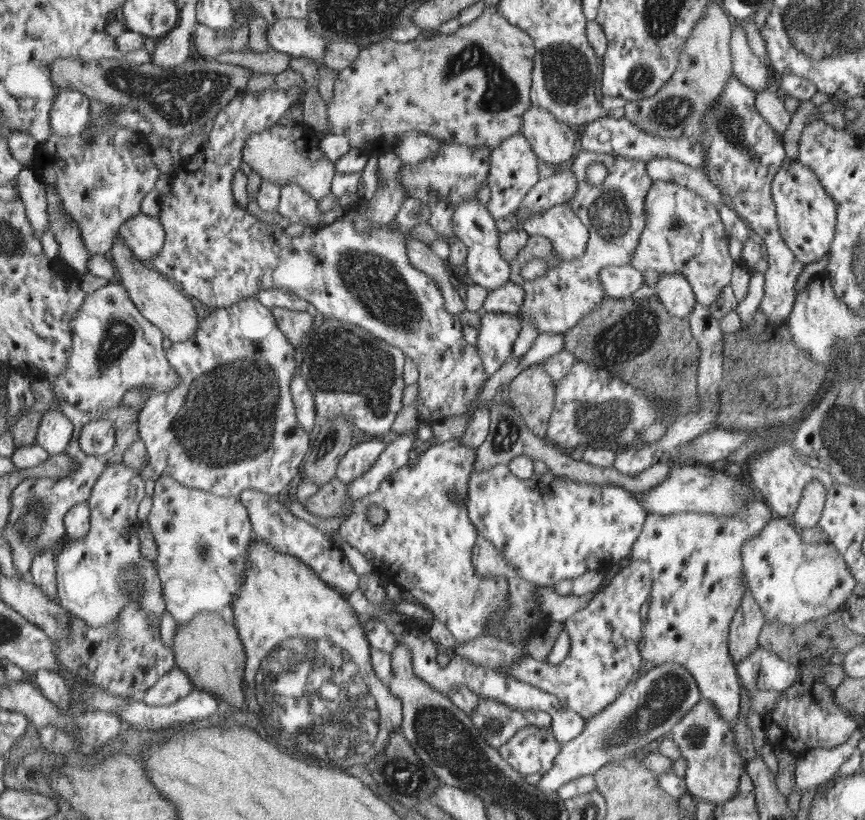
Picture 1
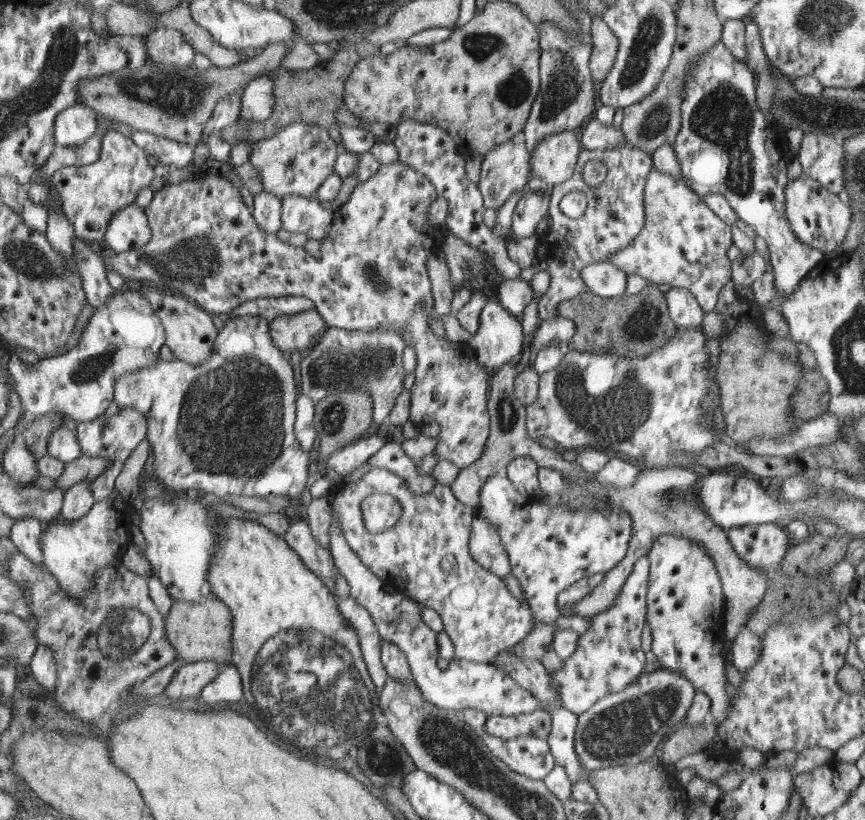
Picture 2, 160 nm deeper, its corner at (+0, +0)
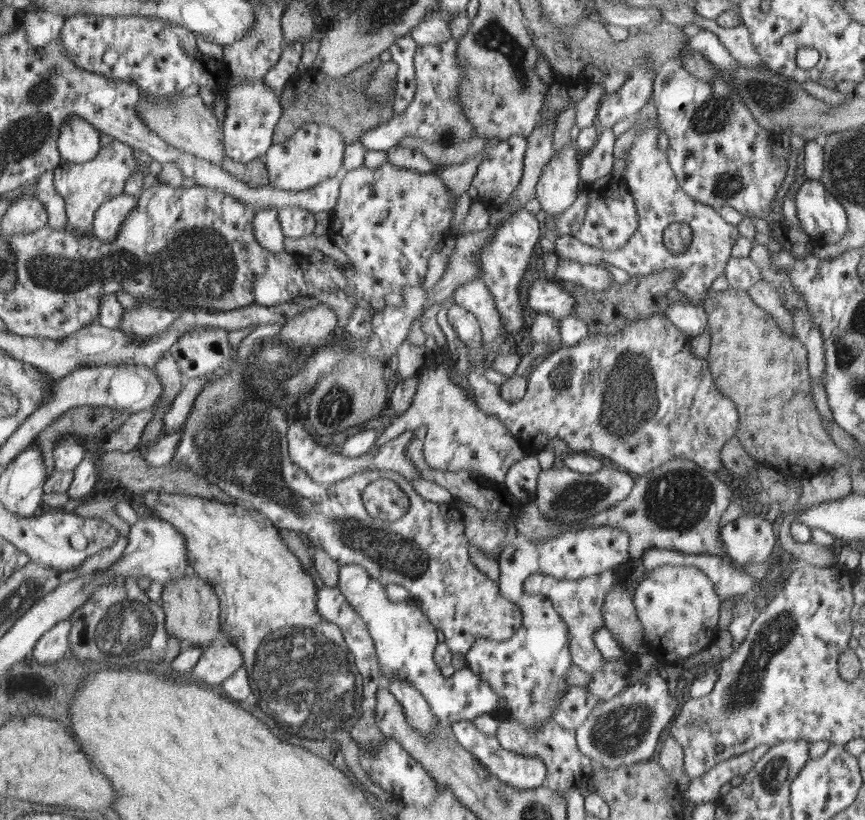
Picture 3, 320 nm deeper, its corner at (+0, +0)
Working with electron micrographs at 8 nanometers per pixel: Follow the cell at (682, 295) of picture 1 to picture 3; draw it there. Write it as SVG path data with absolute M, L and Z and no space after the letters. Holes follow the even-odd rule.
M670 304L664 316L692 338L708 331L708 315L702 304Z

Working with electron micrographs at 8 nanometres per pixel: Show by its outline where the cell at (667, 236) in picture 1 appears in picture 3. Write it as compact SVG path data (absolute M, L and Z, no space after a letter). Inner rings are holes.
M648 100L637 114L638 121L642 121L638 125L642 134L638 136L637 144L626 155L629 160L627 180L636 198L639 214L639 225L632 240L620 249L615 249L585 245L575 236L567 235L559 239L558 251L561 255L571 256L580 263L596 266L610 264L626 271L630 276L648 276L665 269L674 269L682 274L676 281L675 288L683 292L691 304L703 304L712 282L725 273L732 247L740 235L738 227L726 222L717 209L695 202L678 185L667 155L657 144L660 133L656 130L656 114L655 104ZM673 222L686 222L692 229L692 241L684 254L674 255L664 245L662 231Z

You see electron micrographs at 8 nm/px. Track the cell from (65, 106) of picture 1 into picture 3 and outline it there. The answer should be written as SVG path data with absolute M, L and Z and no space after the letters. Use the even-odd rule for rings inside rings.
M69 119L58 134L57 147L67 163L91 162L100 153L100 134L86 120Z

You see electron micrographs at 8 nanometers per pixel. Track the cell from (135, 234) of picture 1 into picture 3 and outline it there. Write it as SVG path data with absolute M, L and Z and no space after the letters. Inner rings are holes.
M122 194L105 203L95 212L93 235L104 242L113 241L122 224L130 217L130 212L136 208L137 199L130 195Z

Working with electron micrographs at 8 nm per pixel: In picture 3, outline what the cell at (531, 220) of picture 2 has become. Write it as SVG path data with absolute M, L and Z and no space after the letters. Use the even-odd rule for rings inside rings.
M522 208L514 212L513 216L497 230L497 233L489 240L491 243L486 245L482 254L480 254L480 257L482 257L482 274L479 278L494 297L501 322L505 326L505 336L508 339L513 338L522 328L522 302L518 302L520 300L518 284L520 284L520 278L524 276L528 264L530 264L534 246L539 244L540 234L542 232L540 232L538 220Z

